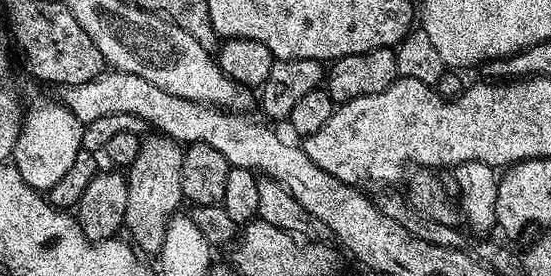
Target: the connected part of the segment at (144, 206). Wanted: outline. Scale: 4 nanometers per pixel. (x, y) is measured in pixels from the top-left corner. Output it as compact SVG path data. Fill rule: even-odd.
M160 132L150 133L150 138L147 137L142 141L139 148L139 154L134 162L127 168L127 212L125 213L124 229L129 230L127 235L128 241L142 255L153 256L160 255L163 248L164 237L167 234L168 224L178 213L177 205L183 202L181 192L181 169L183 168L183 160L185 151L182 143L176 142L174 138L168 138Z

